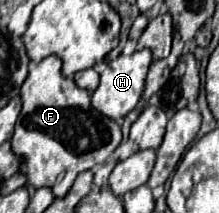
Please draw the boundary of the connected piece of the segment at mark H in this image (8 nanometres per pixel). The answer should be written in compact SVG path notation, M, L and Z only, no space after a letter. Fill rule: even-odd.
M143 48L143 50L135 50L133 54L119 54L115 60L107 62L105 70L101 72L101 82L97 86L97 90L91 96L91 106L101 112L107 118L123 118L127 116L135 104L139 102L141 94L143 94L143 84L145 84L145 76L151 64L151 50Z

